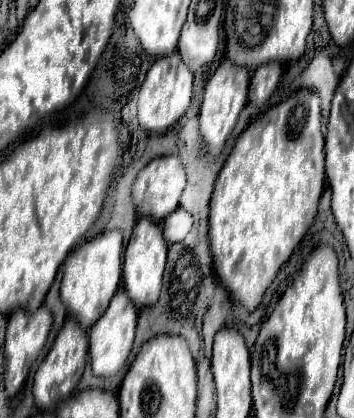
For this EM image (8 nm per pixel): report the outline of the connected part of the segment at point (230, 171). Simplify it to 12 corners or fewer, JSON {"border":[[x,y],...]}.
{"border":[[321,104],[249,122],[211,196],[213,268],[253,312],[315,220]]}

